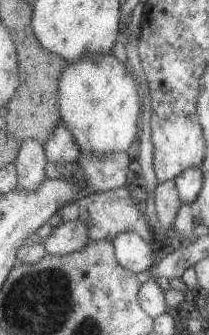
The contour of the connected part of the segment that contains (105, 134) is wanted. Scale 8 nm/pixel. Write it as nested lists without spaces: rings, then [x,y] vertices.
[[[89,55],[70,62],[59,79],[59,107],[61,120],[70,129],[81,153],[104,159],[110,153],[126,153],[138,135],[138,119],[143,111],[139,83],[128,64],[121,63],[114,55]]]

